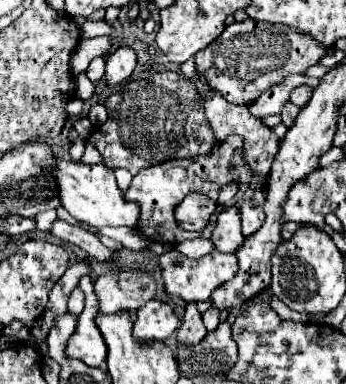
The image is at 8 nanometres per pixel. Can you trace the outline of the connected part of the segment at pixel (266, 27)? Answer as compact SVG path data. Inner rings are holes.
M257 20L233 22L225 28L225 34L195 54L197 72L207 76L213 90L219 90L231 104L253 104L265 90L283 82L289 74L303 74L309 66L319 64L327 48L313 42L309 34L297 34L289 26Z

